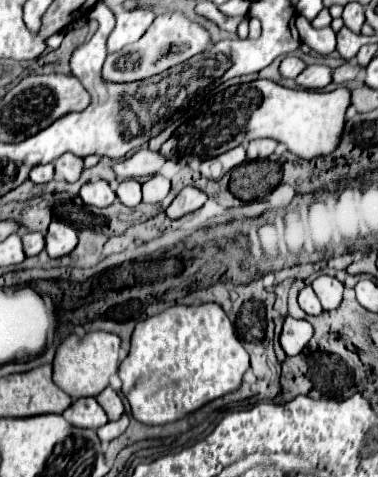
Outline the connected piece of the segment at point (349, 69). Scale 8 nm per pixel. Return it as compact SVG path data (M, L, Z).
M346 62L346 64L338 66L338 68L332 72L332 80L334 80L334 84L344 84L344 82L348 82L348 80L356 80L356 76L358 76L360 70L362 70L360 64L356 64L356 62Z

